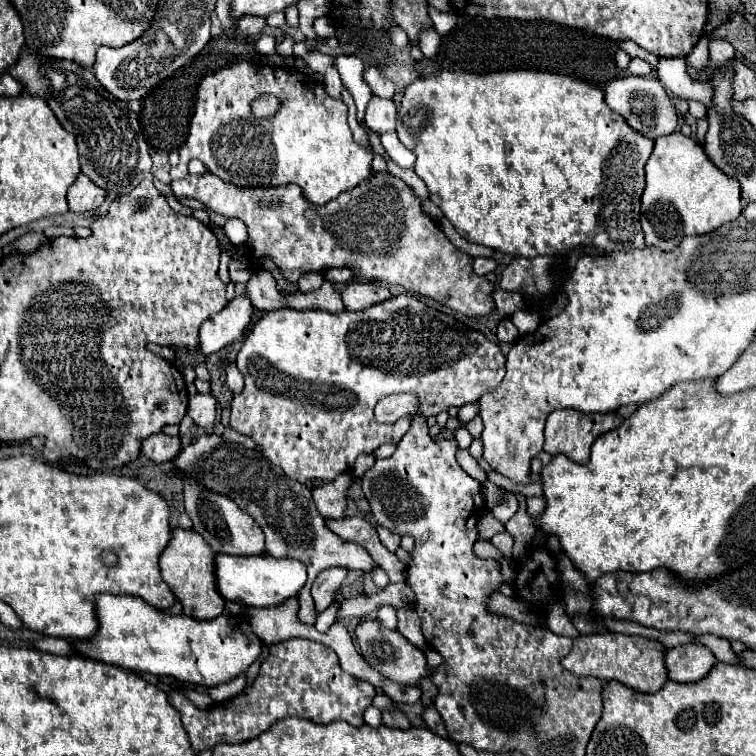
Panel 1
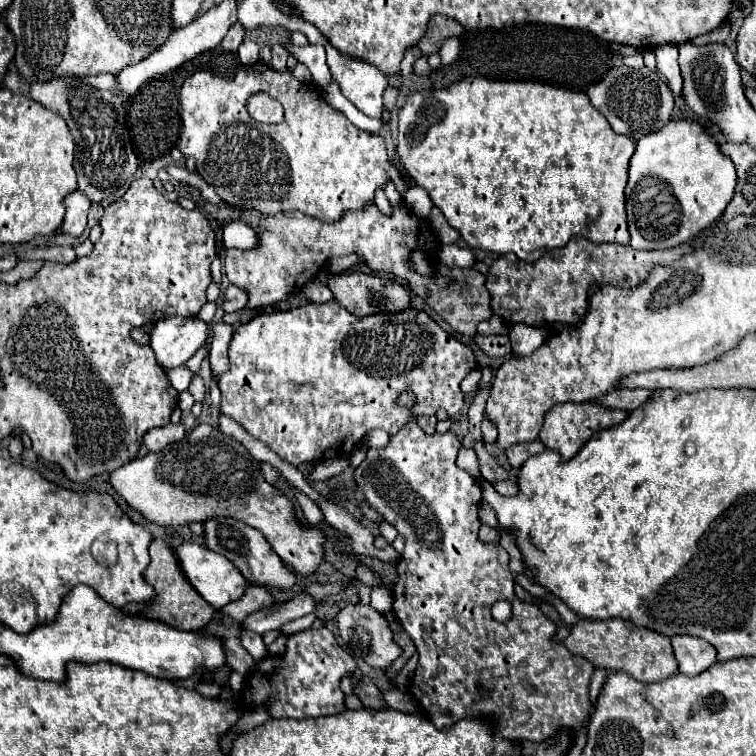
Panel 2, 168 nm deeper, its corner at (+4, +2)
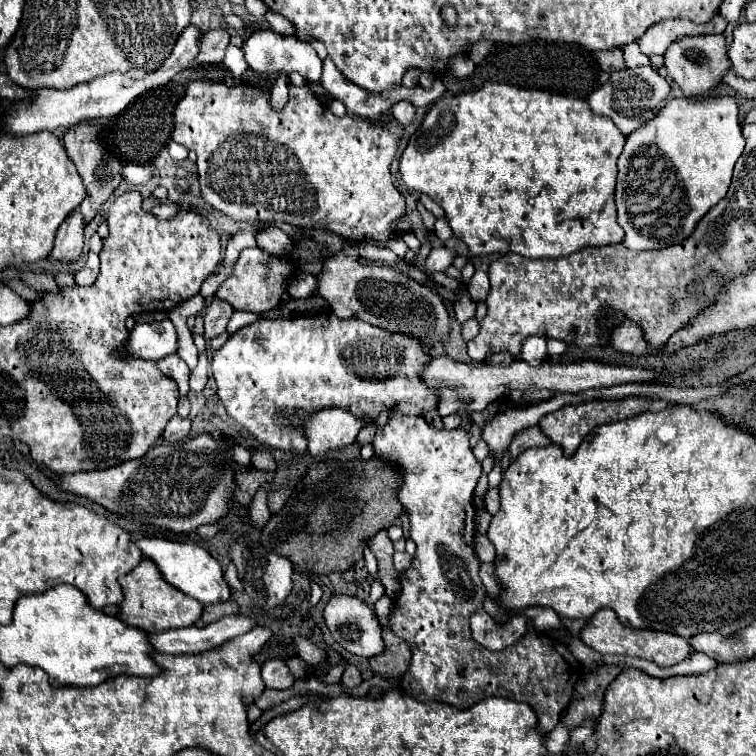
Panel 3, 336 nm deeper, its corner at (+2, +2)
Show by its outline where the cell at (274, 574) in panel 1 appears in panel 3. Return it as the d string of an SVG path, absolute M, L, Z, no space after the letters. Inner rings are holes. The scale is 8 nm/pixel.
M160 537L134 539L134 543L138 545L138 549L142 551L142 555L146 559L154 561L154 565L158 567L164 581L168 581L172 587L176 587L184 595L200 601L202 605L230 599L230 589L222 577L220 563L214 561L214 557L208 555L202 547L198 547L194 543L176 543L176 541L168 541L168 539L160 539Z

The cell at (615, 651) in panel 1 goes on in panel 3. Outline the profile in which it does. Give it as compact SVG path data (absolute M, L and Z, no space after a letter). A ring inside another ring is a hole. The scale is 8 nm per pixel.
M602 609L598 611L582 629L580 639L592 647L594 651L598 651L600 655L628 655L628 657L642 657L648 661L654 661L660 667L672 667L680 661L684 661L686 657L690 657L692 649L690 649L690 641L674 635L674 633L666 633L666 631L636 631L630 627L624 627L622 623L618 623L618 617L612 609Z

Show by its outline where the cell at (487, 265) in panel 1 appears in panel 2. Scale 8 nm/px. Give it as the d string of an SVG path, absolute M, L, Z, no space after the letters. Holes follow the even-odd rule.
M440 245L438 255L440 255L438 259L448 267L466 269L466 267L474 267L474 263L476 263L476 257L472 255L472 251L464 249L460 245Z

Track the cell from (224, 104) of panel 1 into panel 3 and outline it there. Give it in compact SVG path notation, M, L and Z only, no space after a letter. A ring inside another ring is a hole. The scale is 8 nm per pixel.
M198 67L198 69L186 69L190 71L186 75L186 79L196 79L196 81L190 81L186 91L184 91L184 97L178 101L176 109L172 111L172 121L174 121L174 129L172 129L172 141L176 143L182 143L186 149L192 149L196 151L198 155L198 177L200 177L200 193L202 193L202 199L214 207L216 211L236 219L236 221L286 221L286 223L292 223L292 225L298 225L298 227L324 227L324 229L330 229L332 233L344 237L346 241L352 241L352 243L358 243L358 241L380 241L380 243L386 243L390 239L402 239L402 229L396 227L396 223L406 215L406 203L404 203L404 197L402 193L392 185L392 179L390 179L390 163L398 151L398 143L402 139L402 133L404 133L404 125L400 125L398 121L390 121L386 125L370 125L362 119L354 121L352 117L336 117L332 115L316 97L314 93L308 89L308 87L296 87L296 85L290 85L290 101L288 105L276 113L270 109L268 105L268 97L270 93L260 89L260 87L252 87L252 85L246 85L246 83L228 83L228 81L204 81L204 79L198 79L198 75L204 75L204 67Z

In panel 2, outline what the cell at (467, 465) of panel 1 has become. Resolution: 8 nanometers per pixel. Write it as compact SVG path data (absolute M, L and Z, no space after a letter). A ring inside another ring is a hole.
M460 449L458 453L458 459L456 459L456 465L460 469L464 469L470 477L478 479L480 477L480 469L478 469L478 459L476 459L476 453L472 449Z

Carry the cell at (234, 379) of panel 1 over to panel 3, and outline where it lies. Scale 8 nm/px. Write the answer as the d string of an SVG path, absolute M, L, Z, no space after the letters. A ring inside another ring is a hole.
M234 311L230 323L228 323L228 333L236 333L238 329L252 325L254 321L258 321L260 315L258 313L246 313L246 311Z

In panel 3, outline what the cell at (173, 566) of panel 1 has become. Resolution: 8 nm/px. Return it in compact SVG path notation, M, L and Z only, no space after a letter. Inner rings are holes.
M142 559L130 573L118 579L124 599L118 603L118 617L126 621L132 627L138 627L146 633L158 633L178 627L190 627L194 625L202 615L202 603L194 601L192 597L186 597L178 589L174 589L170 583L166 583L156 569L156 565L148 559Z

